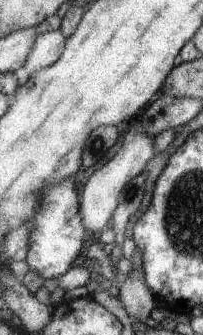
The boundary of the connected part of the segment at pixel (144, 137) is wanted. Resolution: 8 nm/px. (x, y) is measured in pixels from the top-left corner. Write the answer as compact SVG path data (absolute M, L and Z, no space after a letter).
M139 123L127 131L127 135L123 137L121 148L112 159L109 159L101 169L93 173L81 193L80 200L80 216L83 218L84 227L86 230L91 230L99 235L103 231L103 227L109 223L113 212L118 204L119 192L123 186L131 181L135 176L143 174L143 169L155 157L155 147L153 147L153 137Z

